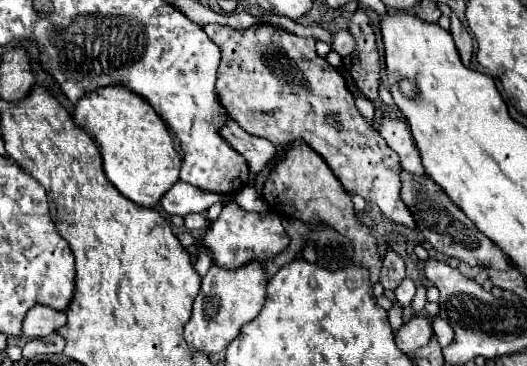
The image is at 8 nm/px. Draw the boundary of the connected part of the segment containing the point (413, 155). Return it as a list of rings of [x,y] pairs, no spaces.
[[[382,116],[378,120],[378,124],[380,124],[380,136],[400,156],[402,170],[406,170],[414,176],[426,176],[426,170],[422,166],[418,148],[414,146],[414,140],[412,140],[412,134],[410,134],[408,126],[400,120],[390,120],[386,116]]]

